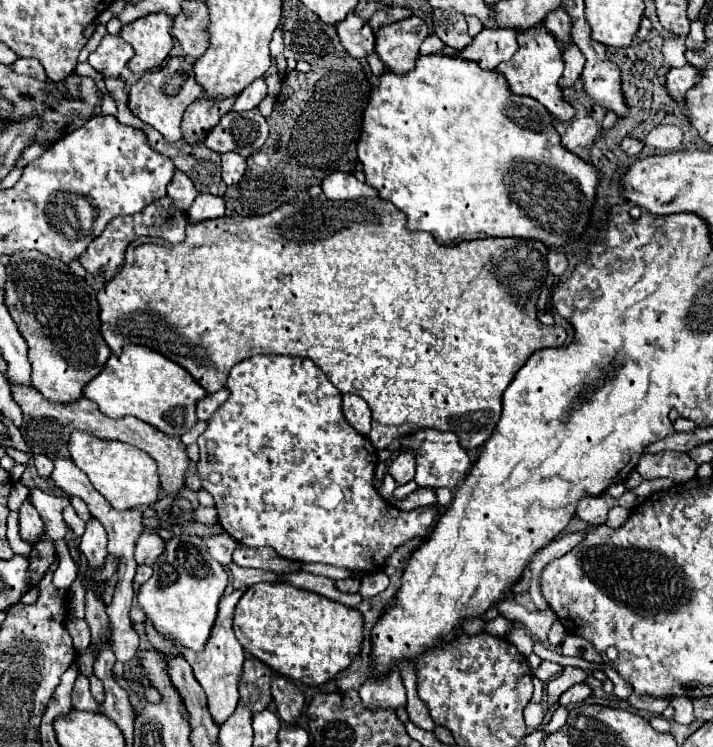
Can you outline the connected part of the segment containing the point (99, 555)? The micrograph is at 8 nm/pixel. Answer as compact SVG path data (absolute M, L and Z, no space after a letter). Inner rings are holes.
M95 519L87 521L87 529L85 529L85 535L81 537L79 547L87 559L89 569L95 569L95 571L103 569L105 557L109 555L109 551L107 551L107 533L99 525L99 521L95 521Z

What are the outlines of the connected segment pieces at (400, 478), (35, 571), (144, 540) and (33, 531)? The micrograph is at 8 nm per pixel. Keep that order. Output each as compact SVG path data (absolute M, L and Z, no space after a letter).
M401 453L387 469L387 473L395 479L397 485L405 485L413 479L413 471L415 471L415 457L411 457L411 453Z
M49 541L33 545L33 551L29 553L29 585L35 587L43 579L47 567L51 565L51 561L55 561L55 555L57 553Z
M143 531L135 543L135 561L153 565L155 559L163 553L163 549L165 549L165 541L159 537L157 531Z
M25 499L17 513L19 513L19 533L21 533L21 537L25 541L35 543L43 533L43 521L41 521L37 509Z

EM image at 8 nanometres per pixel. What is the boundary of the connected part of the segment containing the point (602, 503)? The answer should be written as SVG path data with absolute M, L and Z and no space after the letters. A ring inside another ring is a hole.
M603 493L599 497L583 497L579 503L577 503L577 511L575 515L579 519L583 519L585 523L589 525L603 525L605 519L607 519L607 511L611 507L619 505L617 499L613 499L611 495Z

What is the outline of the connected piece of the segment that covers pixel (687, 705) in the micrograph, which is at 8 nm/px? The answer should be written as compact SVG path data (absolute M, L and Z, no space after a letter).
M673 697L671 703L673 703L673 709L675 709L673 719L675 719L677 723L681 723L681 725L689 725L689 723L693 723L695 716L692 699L689 699L689 697L679 697L679 699Z

